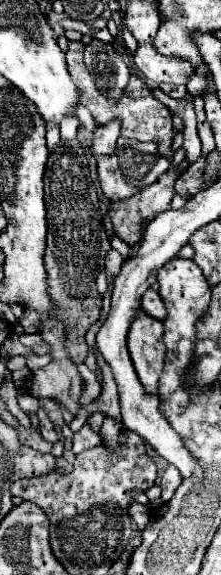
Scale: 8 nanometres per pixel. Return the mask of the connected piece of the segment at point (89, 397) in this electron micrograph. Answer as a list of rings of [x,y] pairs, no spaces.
[[[78,365],[78,371],[80,371],[80,379],[84,386],[84,392],[80,398],[80,403],[85,407],[95,401],[96,397],[100,395],[102,385],[98,383],[96,375],[94,375],[86,365]]]

